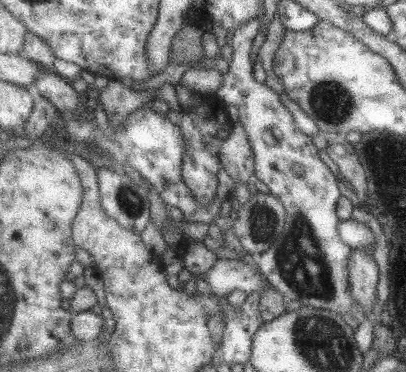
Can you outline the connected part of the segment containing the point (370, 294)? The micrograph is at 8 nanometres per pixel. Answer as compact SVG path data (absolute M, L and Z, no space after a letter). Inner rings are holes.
M353 249L350 260L350 289L357 304L361 304L372 315L377 301L379 285L379 265L373 255L367 255L363 249Z

